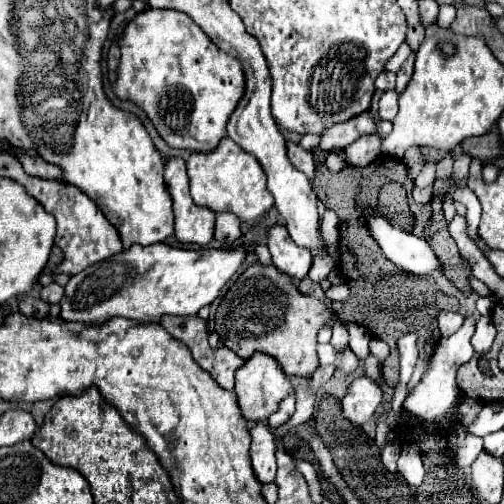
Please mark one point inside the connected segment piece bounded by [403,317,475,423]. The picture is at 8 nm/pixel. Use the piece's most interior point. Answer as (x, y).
(433, 395)

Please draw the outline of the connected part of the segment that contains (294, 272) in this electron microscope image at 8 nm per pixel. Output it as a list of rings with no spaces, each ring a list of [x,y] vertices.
[[[273,225],[267,231],[267,247],[273,257],[273,265],[293,279],[303,279],[311,269],[311,253],[293,243],[283,225]]]

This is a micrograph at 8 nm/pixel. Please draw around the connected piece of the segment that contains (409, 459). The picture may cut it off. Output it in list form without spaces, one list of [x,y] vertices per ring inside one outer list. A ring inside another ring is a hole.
[[[415,445],[403,449],[403,453],[399,457],[399,475],[411,487],[419,487],[423,483],[425,469],[423,469],[423,463],[421,463],[421,453],[419,453],[419,449]]]

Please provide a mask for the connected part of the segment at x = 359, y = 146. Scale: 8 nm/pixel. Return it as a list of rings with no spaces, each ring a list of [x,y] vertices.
[[[363,135],[347,147],[349,163],[355,167],[369,165],[381,153],[381,139],[375,135]]]

